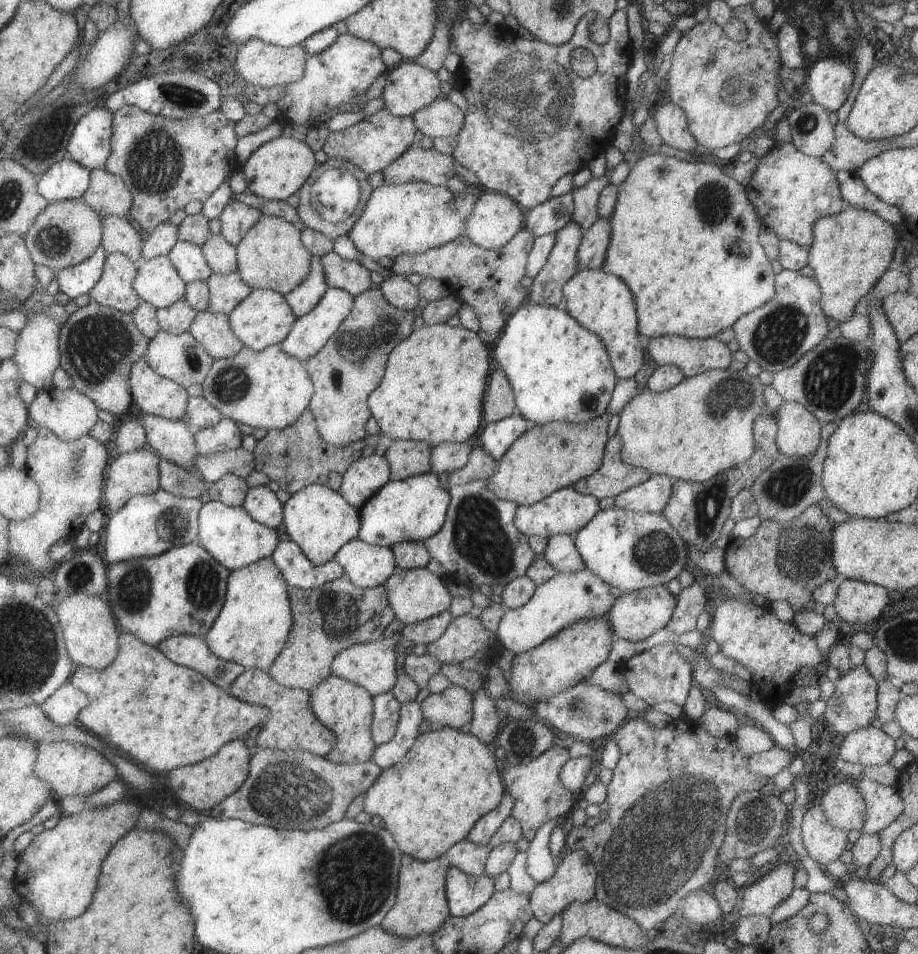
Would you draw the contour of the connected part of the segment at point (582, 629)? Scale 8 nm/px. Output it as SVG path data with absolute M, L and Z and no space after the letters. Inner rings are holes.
M605 616L577 621L563 627L535 648L513 657L510 679L506 684L508 696L505 698L513 698L522 704L523 701L550 697L589 678L590 673L607 660L613 638L613 629Z

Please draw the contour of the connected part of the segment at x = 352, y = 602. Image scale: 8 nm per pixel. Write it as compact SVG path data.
M344 574L314 589L288 587L288 597L292 616L291 630L289 630L283 650L275 657L267 673L277 684L292 689L308 691L317 686L319 682L330 675L331 661L338 652L355 643L378 641L385 626L394 617L383 585L360 589Z

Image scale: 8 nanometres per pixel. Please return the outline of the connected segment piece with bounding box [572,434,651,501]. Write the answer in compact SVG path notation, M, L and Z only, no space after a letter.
M615 434L607 439L601 466L589 477L580 478L572 487L579 493L594 496L598 501L645 482L651 475L620 459L621 441Z

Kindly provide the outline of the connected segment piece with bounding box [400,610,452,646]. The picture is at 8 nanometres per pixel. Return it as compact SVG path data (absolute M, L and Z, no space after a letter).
M448 610L443 611L441 614L429 617L421 622L404 625L400 634L403 639L409 640L415 645L423 644L427 646L445 632L451 619L451 613Z

